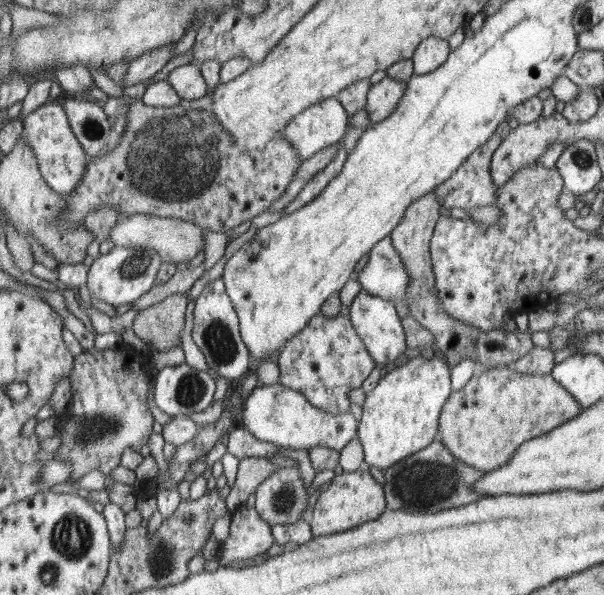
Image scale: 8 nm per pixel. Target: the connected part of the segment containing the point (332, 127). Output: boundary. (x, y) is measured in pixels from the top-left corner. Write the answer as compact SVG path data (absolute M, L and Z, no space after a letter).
M336 96L326 98L295 115L284 129L284 137L304 162L342 139L348 116Z

